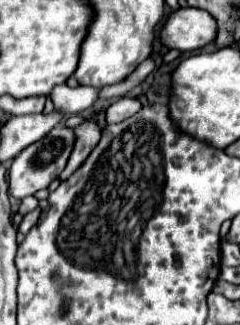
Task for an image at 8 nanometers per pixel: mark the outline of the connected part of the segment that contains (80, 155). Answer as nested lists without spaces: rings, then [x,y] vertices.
[[[85,122],[77,126],[75,132],[79,132],[79,140],[75,142],[75,152],[67,162],[67,168],[59,174],[59,180],[67,180],[89,158],[89,154],[95,150],[95,146],[101,140],[101,128],[95,122]]]

